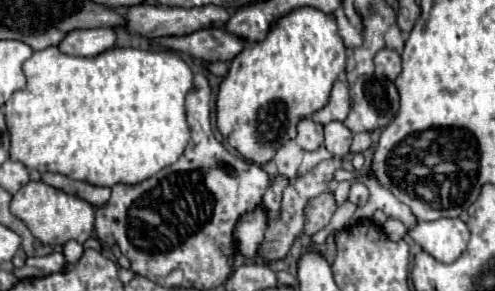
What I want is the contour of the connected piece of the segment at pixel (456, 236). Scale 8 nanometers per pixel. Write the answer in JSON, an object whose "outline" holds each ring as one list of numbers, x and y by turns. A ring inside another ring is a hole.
{"outline":[[460,219,418,221,408,235,434,259,454,263,468,245,470,231]]}

